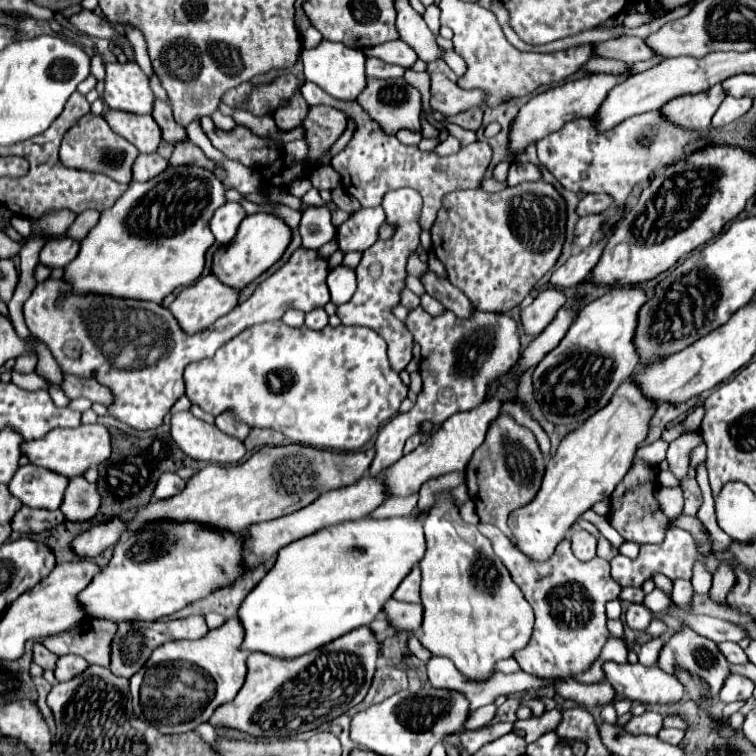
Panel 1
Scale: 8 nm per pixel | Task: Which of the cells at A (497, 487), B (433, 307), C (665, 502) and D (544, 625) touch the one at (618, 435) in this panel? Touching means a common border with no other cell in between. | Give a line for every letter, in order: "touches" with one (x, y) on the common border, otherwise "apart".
A: touches (525, 504)
B: apart
C: apart
D: touches (534, 559)

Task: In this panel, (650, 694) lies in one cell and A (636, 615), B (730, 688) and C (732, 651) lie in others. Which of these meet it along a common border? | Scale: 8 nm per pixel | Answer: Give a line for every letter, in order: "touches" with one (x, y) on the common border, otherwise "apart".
A: apart
B: apart
C: apart

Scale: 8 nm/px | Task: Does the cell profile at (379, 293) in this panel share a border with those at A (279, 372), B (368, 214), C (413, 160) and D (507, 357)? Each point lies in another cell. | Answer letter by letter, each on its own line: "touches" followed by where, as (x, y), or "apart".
A: touches (381, 337)
B: touches (383, 211)
C: touches (416, 192)
D: touches (408, 331)

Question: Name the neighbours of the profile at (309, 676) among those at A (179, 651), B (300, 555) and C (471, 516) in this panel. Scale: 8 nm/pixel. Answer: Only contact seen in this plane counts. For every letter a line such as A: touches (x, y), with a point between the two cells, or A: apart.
A: touches (237, 692)
B: touches (309, 650)
C: apart

